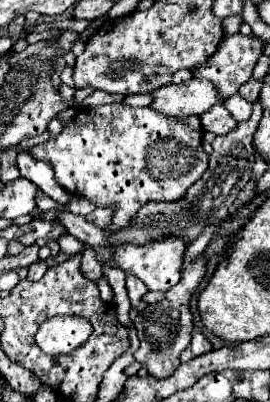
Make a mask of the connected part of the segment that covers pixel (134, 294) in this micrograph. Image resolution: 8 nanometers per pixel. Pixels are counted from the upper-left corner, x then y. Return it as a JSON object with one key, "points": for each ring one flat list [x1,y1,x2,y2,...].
{"points":[[126,274,126,288,128,288,128,296,130,296,132,306,136,308,138,302,140,302,140,298,142,298,148,290,146,290,146,286,142,284,142,280,138,280,136,276,130,276,130,274]]}

